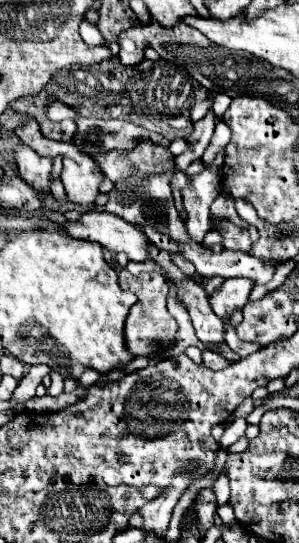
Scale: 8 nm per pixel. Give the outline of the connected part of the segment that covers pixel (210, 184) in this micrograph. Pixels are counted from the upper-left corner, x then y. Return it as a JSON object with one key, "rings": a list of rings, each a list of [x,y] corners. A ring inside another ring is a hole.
{"rings":[[[220,153],[210,167],[204,165],[202,173],[192,175],[190,187],[182,191],[184,207],[188,211],[186,227],[190,239],[202,243],[202,237],[210,231],[210,205],[220,195],[220,169],[224,163],[224,155]]]}

